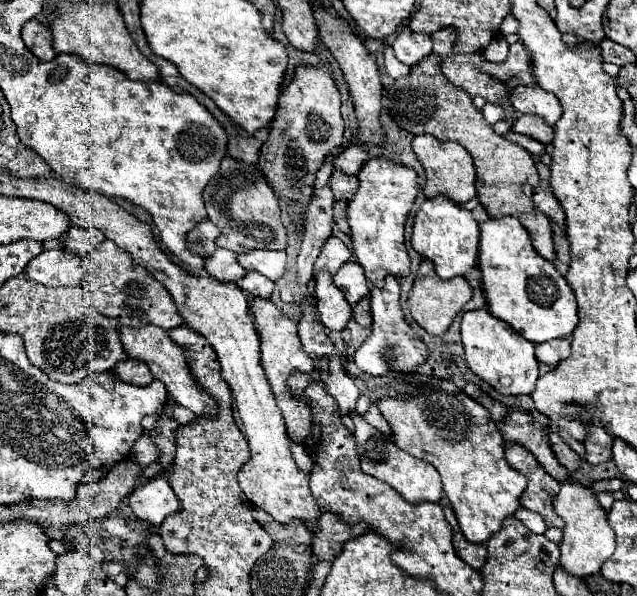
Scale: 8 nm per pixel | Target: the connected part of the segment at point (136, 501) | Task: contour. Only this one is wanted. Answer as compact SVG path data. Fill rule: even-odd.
M164 477L150 479L144 485L138 485L130 495L130 509L142 521L160 527L166 517L180 509L180 503L170 489Z

